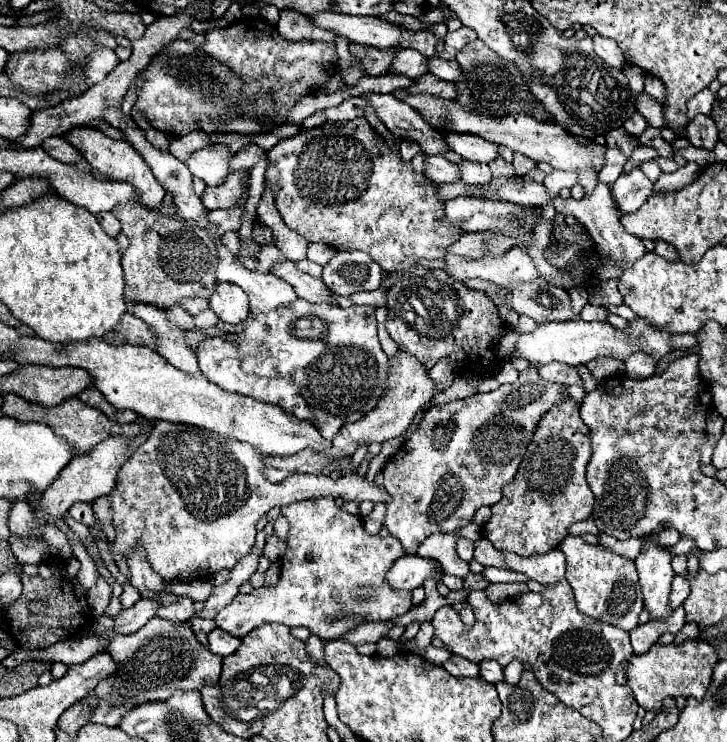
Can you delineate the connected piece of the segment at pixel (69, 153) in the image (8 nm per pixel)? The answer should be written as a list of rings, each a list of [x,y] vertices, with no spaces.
[[[62,136],[56,138],[46,138],[42,142],[42,148],[56,160],[66,162],[66,164],[74,164],[74,160],[78,160],[78,156],[82,156],[68,140],[64,140]]]

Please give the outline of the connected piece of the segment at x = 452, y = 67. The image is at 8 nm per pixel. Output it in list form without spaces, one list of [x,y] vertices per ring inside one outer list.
[[[428,58],[430,60],[430,74],[432,76],[436,76],[436,78],[440,78],[440,80],[446,80],[446,82],[454,82],[454,80],[458,80],[458,70],[460,70],[460,66],[458,66],[458,62],[454,62],[454,60],[444,60],[444,58]]]

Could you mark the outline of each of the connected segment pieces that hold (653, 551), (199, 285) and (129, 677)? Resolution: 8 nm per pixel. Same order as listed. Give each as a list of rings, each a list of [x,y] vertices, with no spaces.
[[[644,538],[642,550],[636,556],[636,568],[640,574],[644,606],[650,612],[652,620],[672,614],[668,596],[674,570],[670,566],[670,560],[672,556],[664,546],[658,546],[656,542],[652,542],[652,538]]]
[[[122,204],[112,212],[122,222],[122,232],[130,238],[130,246],[122,254],[126,302],[142,302],[167,309],[180,305],[185,298],[209,299],[212,296],[214,284],[218,282],[214,272],[218,252],[204,228],[160,216],[140,204]]]
[[[98,618],[92,626],[94,632],[108,636],[112,642],[108,652],[118,664],[118,672],[102,680],[88,696],[98,698],[98,706],[90,714],[90,722],[116,726],[126,712],[148,700],[166,700],[174,690],[202,690],[206,684],[216,684],[222,670],[222,656],[212,654],[202,646],[190,628],[178,628],[176,622],[152,618],[144,628],[134,634],[114,632],[112,618]]]

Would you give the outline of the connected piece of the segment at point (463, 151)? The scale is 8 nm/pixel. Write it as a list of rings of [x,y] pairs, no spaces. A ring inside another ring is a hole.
[[[444,132],[444,140],[448,142],[450,150],[458,152],[464,160],[470,160],[470,162],[490,164],[492,160],[496,160],[500,156],[498,154],[498,146],[488,142],[488,140],[484,140],[482,136]]]

